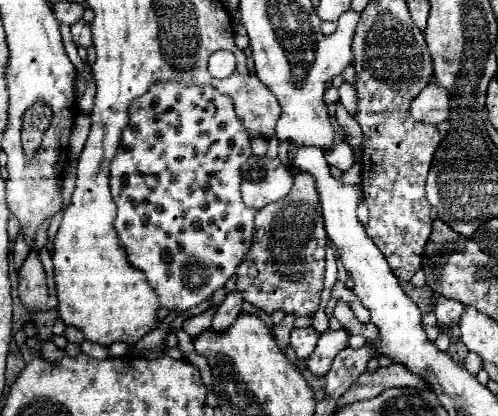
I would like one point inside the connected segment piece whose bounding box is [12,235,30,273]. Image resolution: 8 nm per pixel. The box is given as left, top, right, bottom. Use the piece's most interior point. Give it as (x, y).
(20, 250)

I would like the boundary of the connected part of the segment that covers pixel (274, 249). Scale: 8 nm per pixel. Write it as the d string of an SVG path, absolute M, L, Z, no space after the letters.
M294 173L292 191L280 199L280 203L270 203L260 209L254 223L256 235L244 263L240 263L236 289L246 301L266 313L282 309L294 315L314 315L320 307L320 293L324 289L324 255L328 237L322 225L318 193L312 177L306 173Z

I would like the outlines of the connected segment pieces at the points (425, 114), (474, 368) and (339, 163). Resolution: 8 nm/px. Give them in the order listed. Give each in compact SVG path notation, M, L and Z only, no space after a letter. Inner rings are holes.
M432 81L410 103L410 115L422 123L432 123L432 125L442 123L446 121L448 111L450 111L450 101L446 89L434 85Z
M469 352L466 355L466 359L464 359L463 366L472 373L472 375L476 375L480 369L482 369L482 359L476 355L474 352Z
M340 143L336 145L330 153L326 153L326 159L330 161L330 165L342 169L342 171L348 171L354 163L354 155L352 155L352 147L348 143Z

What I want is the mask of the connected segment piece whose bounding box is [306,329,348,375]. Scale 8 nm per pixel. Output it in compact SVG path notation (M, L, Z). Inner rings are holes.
M328 329L326 333L322 333L314 353L306 359L308 369L314 375L326 375L332 367L334 357L346 347L346 343L348 343L348 333L344 329L340 329L340 331Z

